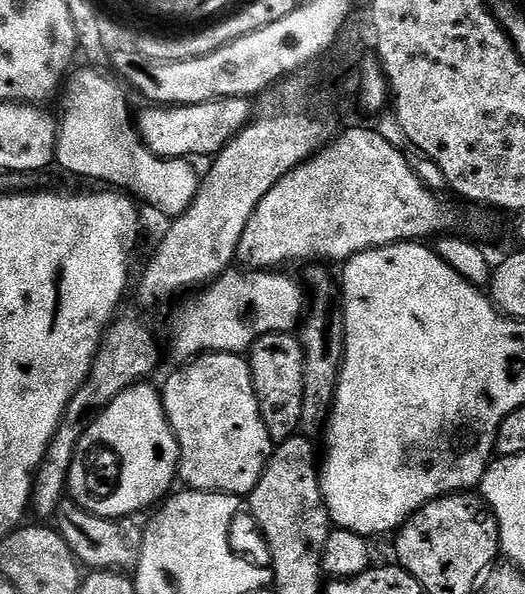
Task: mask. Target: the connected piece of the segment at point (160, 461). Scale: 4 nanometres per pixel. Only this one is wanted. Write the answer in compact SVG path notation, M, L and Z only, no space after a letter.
M141 383L124 389L122 395L118 395L118 399L114 399L114 403L110 403L110 407L106 407L106 411L96 417L95 423L84 432L74 451L67 492L75 504L88 513L93 513L95 517L125 519L124 517L131 513L140 513L148 508L151 510L169 496L173 488L172 480L177 480L180 448L166 419L160 393L152 390L150 386L151 384Z

